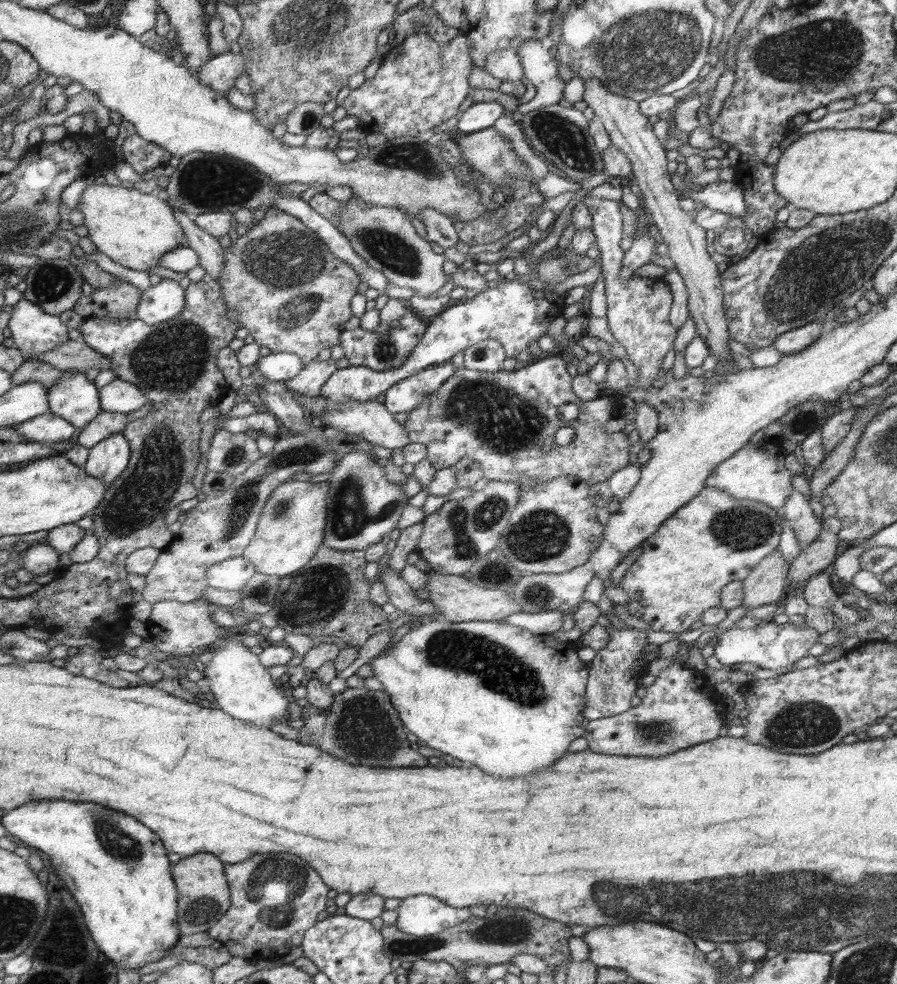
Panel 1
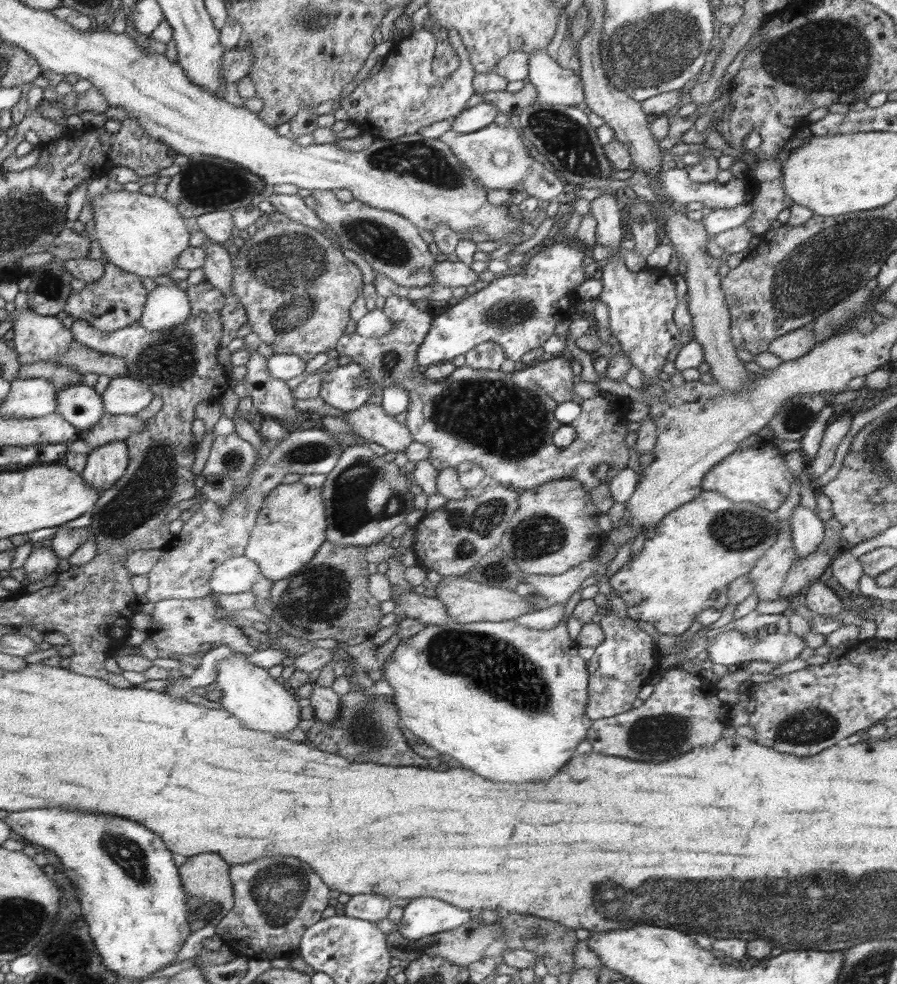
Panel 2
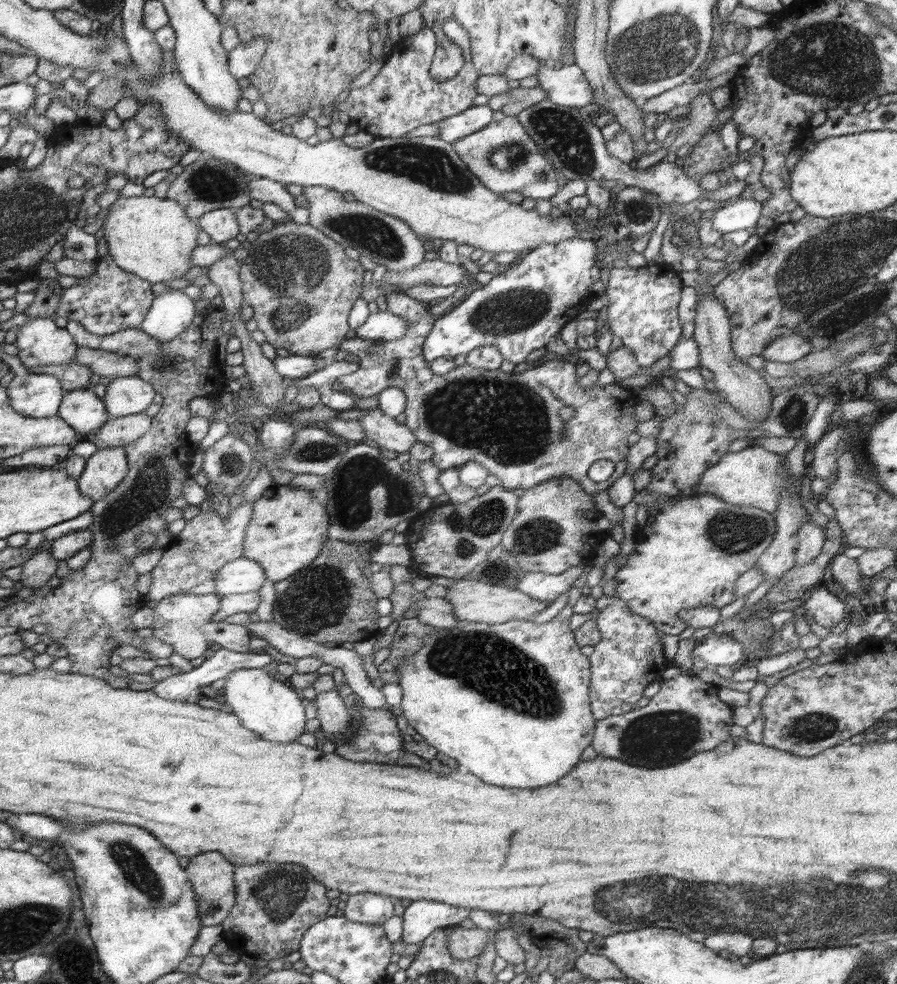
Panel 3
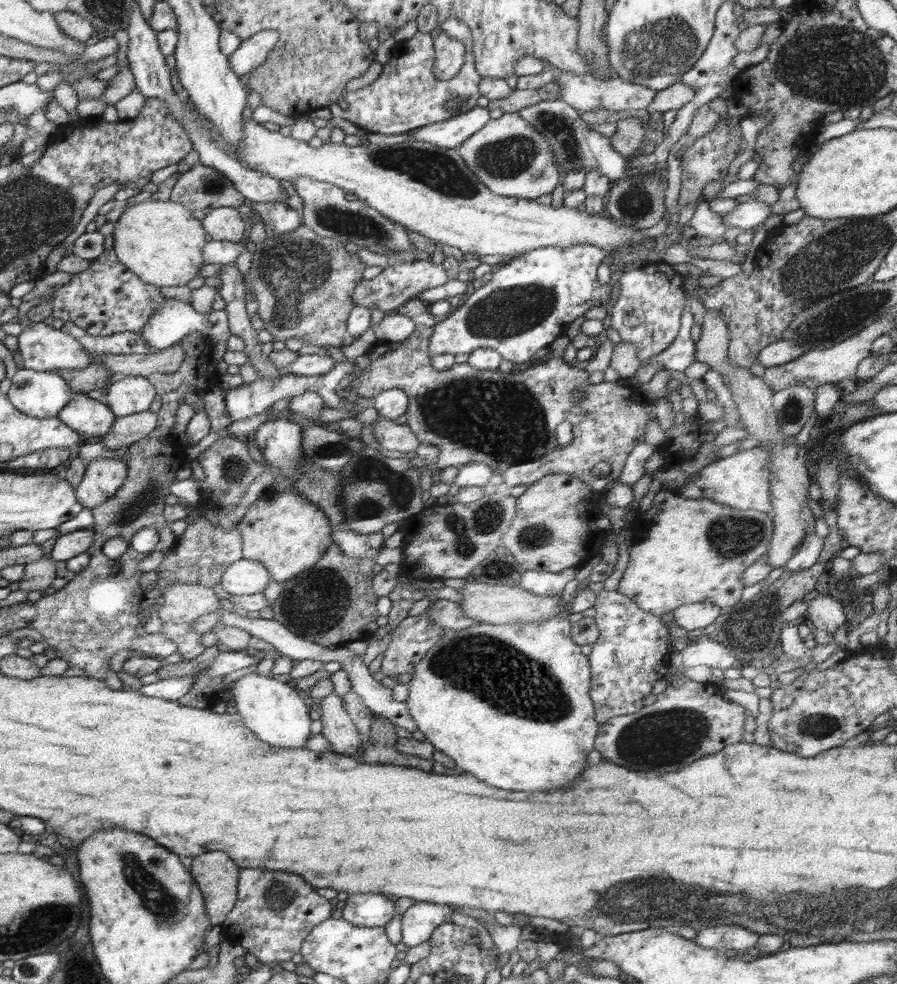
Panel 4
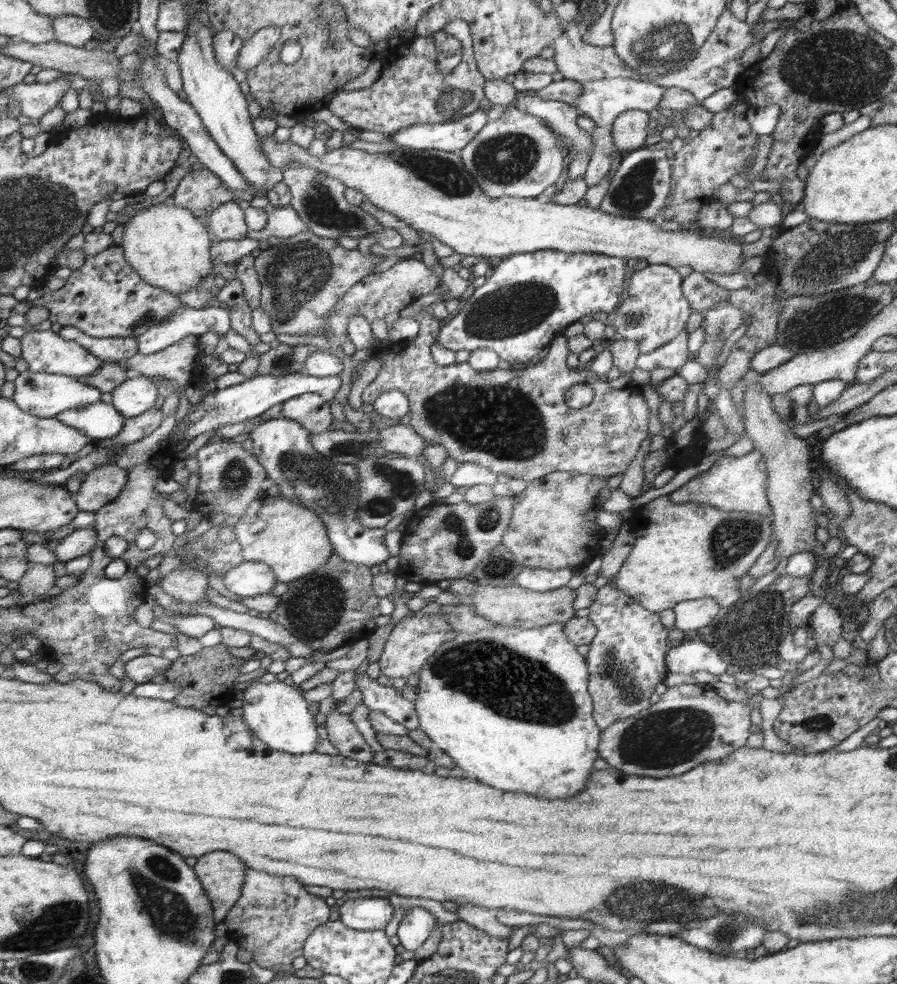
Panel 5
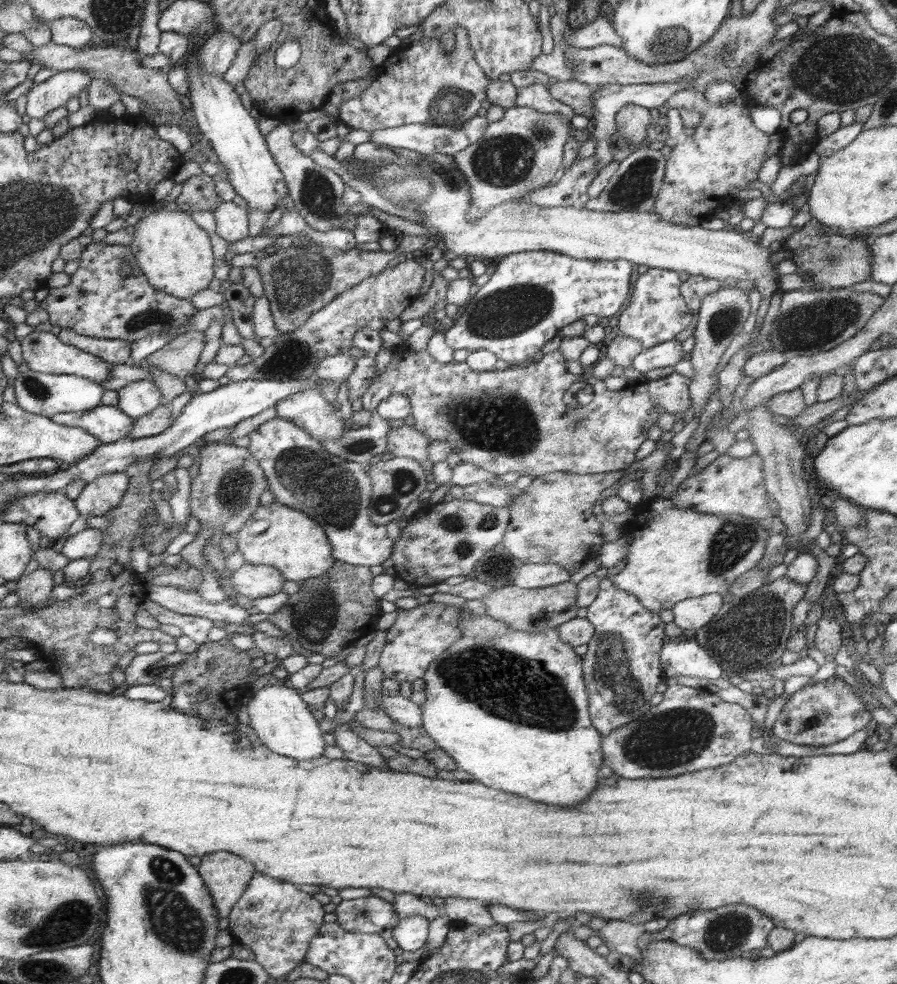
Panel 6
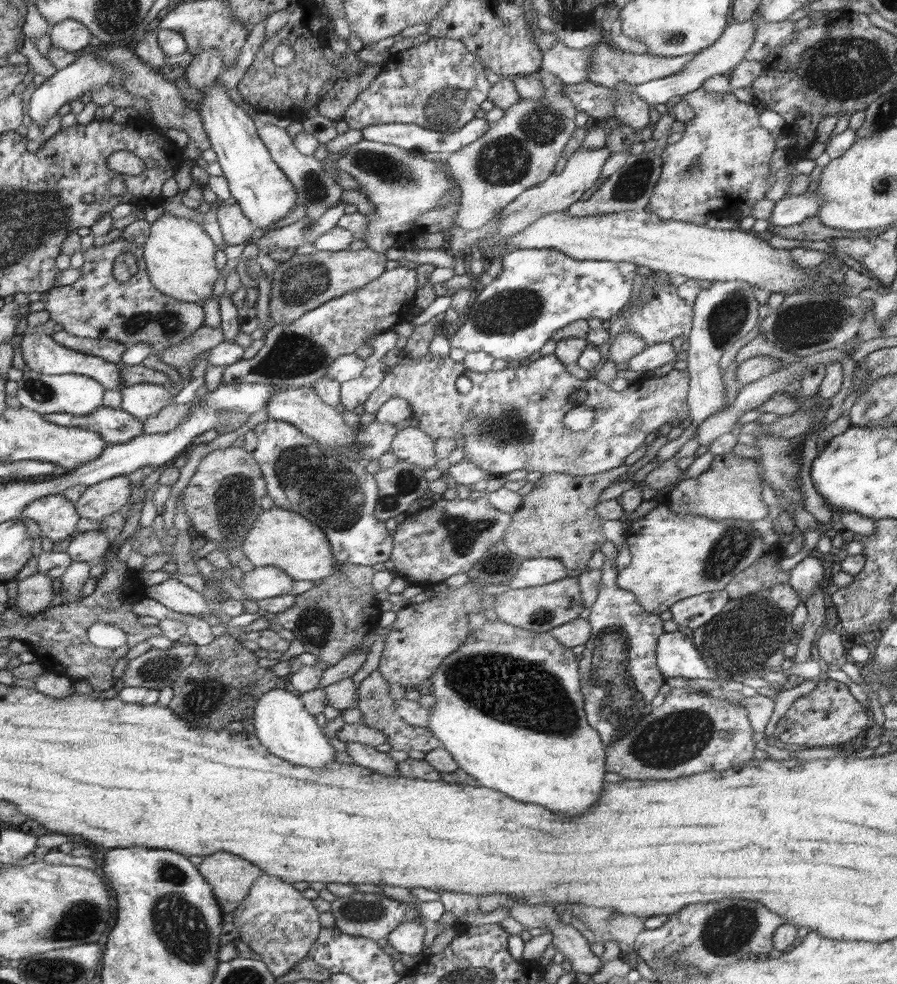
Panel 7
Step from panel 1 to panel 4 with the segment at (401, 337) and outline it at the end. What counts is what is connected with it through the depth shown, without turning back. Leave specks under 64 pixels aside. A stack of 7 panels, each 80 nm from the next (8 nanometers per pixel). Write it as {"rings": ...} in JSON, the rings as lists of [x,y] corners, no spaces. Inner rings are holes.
{"rings":[[[418,297],[411,298],[409,301],[403,302],[396,310],[398,314],[403,314],[404,316],[409,316],[415,323],[416,328],[414,332],[402,342],[380,342],[375,343],[370,349],[366,351],[367,358],[370,359],[370,367],[367,370],[360,370],[354,381],[350,384],[351,387],[356,387],[356,395],[362,396],[362,398],[374,398],[381,392],[385,390],[400,389],[405,391],[409,397],[409,406],[407,416],[407,425],[411,427],[414,431],[414,434],[417,434],[417,437],[421,439],[421,442],[424,444],[431,444],[439,448],[439,459],[436,464],[438,468],[446,468],[447,466],[460,467],[471,462],[477,462],[489,466],[495,474],[501,475],[504,480],[504,488],[510,488],[513,486],[518,486],[518,484],[524,484],[526,486],[533,485],[541,480],[542,477],[549,476],[551,474],[566,473],[573,474],[578,478],[581,478],[590,488],[593,488],[598,493],[604,493],[604,488],[608,482],[614,480],[621,476],[622,469],[625,468],[625,462],[628,460],[630,453],[633,452],[633,449],[639,445],[639,442],[642,442],[642,438],[646,438],[646,426],[650,426],[650,406],[646,406],[650,402],[651,397],[648,397],[644,393],[642,388],[635,388],[634,386],[624,386],[618,385],[616,382],[612,381],[602,381],[598,384],[590,384],[588,381],[589,373],[586,370],[580,370],[564,360],[564,347],[570,343],[568,338],[560,338],[557,346],[551,349],[551,356],[544,362],[544,364],[536,364],[536,366],[530,366],[528,370],[519,371],[513,370],[509,374],[500,372],[500,370],[475,370],[473,367],[470,367],[466,364],[454,364],[452,370],[436,370],[432,364],[431,352],[429,351],[429,344],[431,337],[433,336],[434,326],[437,326],[435,316],[432,316],[428,312],[428,306],[424,304],[424,301],[420,300]],[[576,390],[582,390],[587,392],[586,399],[582,399],[579,403],[574,403],[572,401],[572,393]],[[561,422],[570,422],[572,424],[573,430],[573,439],[570,444],[566,447],[562,447],[556,441],[555,430],[556,426]],[[600,462],[610,462],[611,472],[606,477],[597,477],[592,475],[590,471],[596,464]]]}

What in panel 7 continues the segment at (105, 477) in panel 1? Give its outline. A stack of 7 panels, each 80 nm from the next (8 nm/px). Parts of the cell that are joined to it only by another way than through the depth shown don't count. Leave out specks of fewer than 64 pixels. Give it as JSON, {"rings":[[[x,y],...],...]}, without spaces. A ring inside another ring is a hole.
{"rings":[[[128,477],[110,478],[87,487],[76,502],[80,517],[100,523],[106,517],[111,518],[114,512],[128,506],[130,490],[133,490]]]}

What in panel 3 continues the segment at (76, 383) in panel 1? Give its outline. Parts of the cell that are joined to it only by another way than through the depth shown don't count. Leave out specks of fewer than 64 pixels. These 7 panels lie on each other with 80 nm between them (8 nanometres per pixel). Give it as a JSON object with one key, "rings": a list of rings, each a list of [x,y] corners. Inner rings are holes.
{"rings":[[[92,388],[66,391],[57,415],[65,419],[83,438],[102,429],[110,419],[103,399],[97,397]]]}

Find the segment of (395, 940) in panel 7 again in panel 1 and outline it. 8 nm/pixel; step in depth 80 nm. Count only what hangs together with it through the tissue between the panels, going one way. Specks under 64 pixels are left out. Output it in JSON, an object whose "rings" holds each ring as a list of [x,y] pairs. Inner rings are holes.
{"rings":[[[430,895],[404,898],[396,910],[398,910],[398,918],[395,925],[402,932],[419,938],[438,934],[443,930],[453,928],[453,926],[461,925],[462,922],[468,921],[472,916],[469,908],[453,907],[442,899],[434,898]]]}

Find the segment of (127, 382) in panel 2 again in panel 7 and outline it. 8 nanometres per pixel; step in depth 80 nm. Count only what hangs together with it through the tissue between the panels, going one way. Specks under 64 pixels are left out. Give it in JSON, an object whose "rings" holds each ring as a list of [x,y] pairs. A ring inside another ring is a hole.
{"rings":[[[157,383],[136,384],[122,388],[121,409],[129,411],[136,418],[144,421],[157,416],[166,406],[172,405],[175,396],[164,386]]]}

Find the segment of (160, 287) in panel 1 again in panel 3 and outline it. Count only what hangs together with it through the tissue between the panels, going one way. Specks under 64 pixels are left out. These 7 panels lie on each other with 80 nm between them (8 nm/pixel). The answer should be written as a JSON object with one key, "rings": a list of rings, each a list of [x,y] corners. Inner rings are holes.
{"rings":[[[181,291],[155,296],[141,329],[158,342],[168,342],[195,322],[194,301]]]}

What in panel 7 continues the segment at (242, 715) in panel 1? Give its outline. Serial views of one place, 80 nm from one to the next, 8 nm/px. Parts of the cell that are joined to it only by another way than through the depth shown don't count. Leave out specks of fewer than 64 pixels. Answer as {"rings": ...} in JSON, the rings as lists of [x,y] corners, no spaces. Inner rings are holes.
{"rings":[[[274,689],[262,694],[262,698],[254,705],[256,735],[268,747],[270,754],[278,755],[278,758],[296,766],[323,768],[334,762],[334,748],[324,736],[322,728],[316,724],[316,718],[306,711],[300,698],[300,694],[294,694],[292,689]]]}

